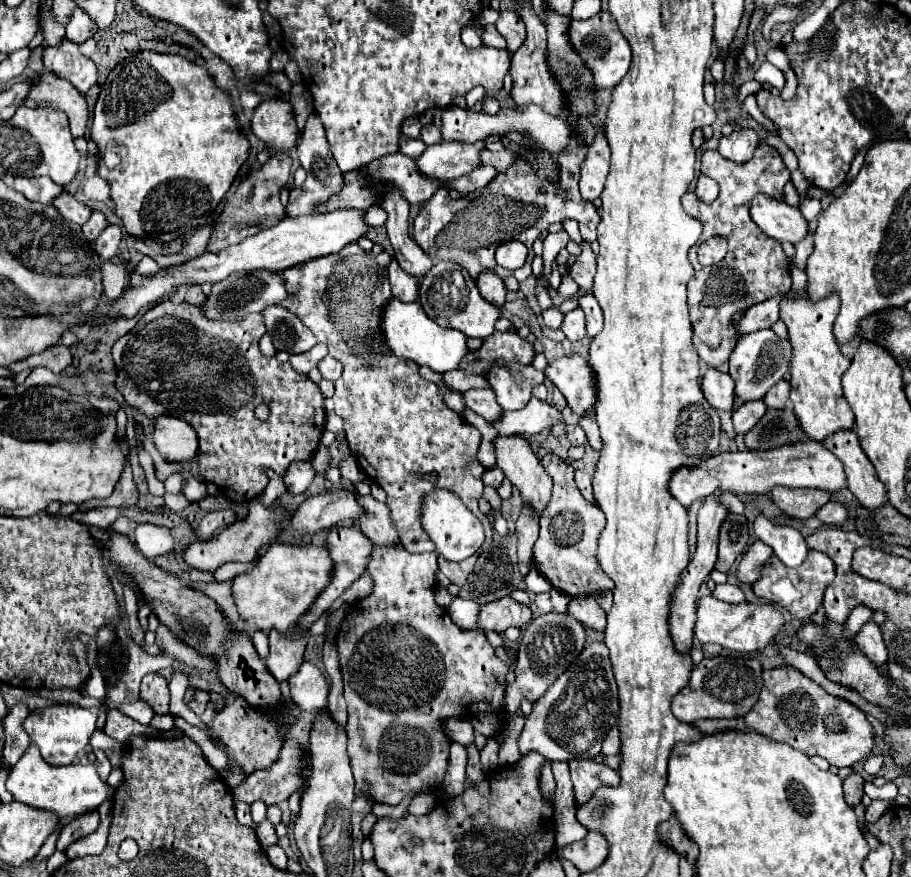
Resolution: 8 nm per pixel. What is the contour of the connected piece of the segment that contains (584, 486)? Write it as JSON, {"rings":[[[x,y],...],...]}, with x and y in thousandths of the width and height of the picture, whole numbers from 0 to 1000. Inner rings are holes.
{"rings":[[[631,537],[631,548],[636,553],[636,560],[638,564],[644,569],[644,571],[653,571],[651,569],[651,558],[649,558],[649,542],[644,537]]]}

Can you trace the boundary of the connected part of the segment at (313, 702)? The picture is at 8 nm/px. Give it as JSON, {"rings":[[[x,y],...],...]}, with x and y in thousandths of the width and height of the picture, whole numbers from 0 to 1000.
{"rings":[[[335,754],[330,763],[317,772],[317,781],[319,781],[319,797],[333,811],[355,808],[359,804],[361,779],[357,770],[350,765],[350,761],[346,761],[344,756]]]}

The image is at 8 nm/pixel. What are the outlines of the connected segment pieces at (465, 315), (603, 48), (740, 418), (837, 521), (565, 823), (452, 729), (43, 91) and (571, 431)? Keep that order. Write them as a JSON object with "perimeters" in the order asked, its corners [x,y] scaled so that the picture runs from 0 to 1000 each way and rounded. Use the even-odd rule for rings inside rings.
{"perimeters":[[[[480,300],[477,304],[473,304],[462,325],[460,345],[480,371],[504,375],[506,380],[510,380],[510,384],[537,384],[543,377],[543,366],[550,361],[550,352],[528,339],[515,311],[506,304],[502,307],[502,302],[495,300]]],[[[658,13],[653,19],[642,22],[642,24],[629,24],[627,33],[627,49],[629,54],[638,60],[642,67],[644,76],[651,79],[651,90],[653,90],[653,101],[673,101],[690,81],[693,74],[693,51],[679,38],[679,31],[675,29],[675,22],[666,13]]],[[[833,455],[833,457],[820,457],[816,460],[807,471],[805,471],[805,485],[807,485],[807,491],[809,494],[820,494],[824,491],[824,487],[838,475],[838,471],[842,469],[840,460]]],[[[910,571],[906,578],[901,578],[897,583],[897,592],[901,592],[903,596],[908,599],[914,599],[914,601],[921,601],[925,599],[928,594],[932,594],[932,580],[928,574],[923,571]]],[[[606,868],[607,886],[610,892],[610,902],[607,910],[609,938],[609,957],[616,964],[625,964],[636,959],[644,952],[644,945],[631,932],[631,909],[627,888],[625,888],[625,872],[622,868]]],[[[513,818],[493,820],[488,836],[495,840],[495,845],[506,847],[506,849],[517,849],[521,845],[521,831]]],[[[49,83],[43,88],[38,99],[27,113],[27,120],[34,124],[54,122],[69,127],[76,133],[80,156],[91,156],[98,136],[98,122],[91,106],[87,106],[76,92],[65,90],[58,83]]],[[[622,485],[620,489],[622,489],[622,498],[627,501],[629,507],[640,507],[642,505],[642,501],[644,501],[642,491],[636,485]]]]}

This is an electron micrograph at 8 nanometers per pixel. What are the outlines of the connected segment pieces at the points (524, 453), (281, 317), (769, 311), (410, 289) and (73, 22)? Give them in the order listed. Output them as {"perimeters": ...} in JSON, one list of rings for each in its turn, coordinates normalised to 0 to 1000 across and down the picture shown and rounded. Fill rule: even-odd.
{"perimeters":[[[[546,498],[546,532],[570,558],[574,574],[583,576],[585,585],[594,590],[605,571],[605,544],[596,535],[589,519],[583,514],[576,498]]],[[[295,350],[289,355],[293,380],[297,380],[300,393],[304,400],[315,400],[315,403],[333,403],[339,400],[348,387],[337,375],[330,364],[315,355],[313,350]]],[[[862,336],[846,339],[846,341],[842,341],[842,343],[829,345],[824,352],[820,352],[818,361],[809,368],[811,380],[818,382],[818,380],[827,380],[827,377],[846,373],[846,371],[855,364],[855,345],[859,343],[859,339],[862,339]]],[[[434,295],[427,302],[427,320],[431,339],[440,343],[458,343],[458,318],[449,316]]],[[[82,8],[82,13],[78,15],[78,19],[74,24],[74,44],[89,51],[104,38],[106,38],[104,24],[100,24],[100,19],[95,19],[95,15],[91,15],[91,10]]]]}

